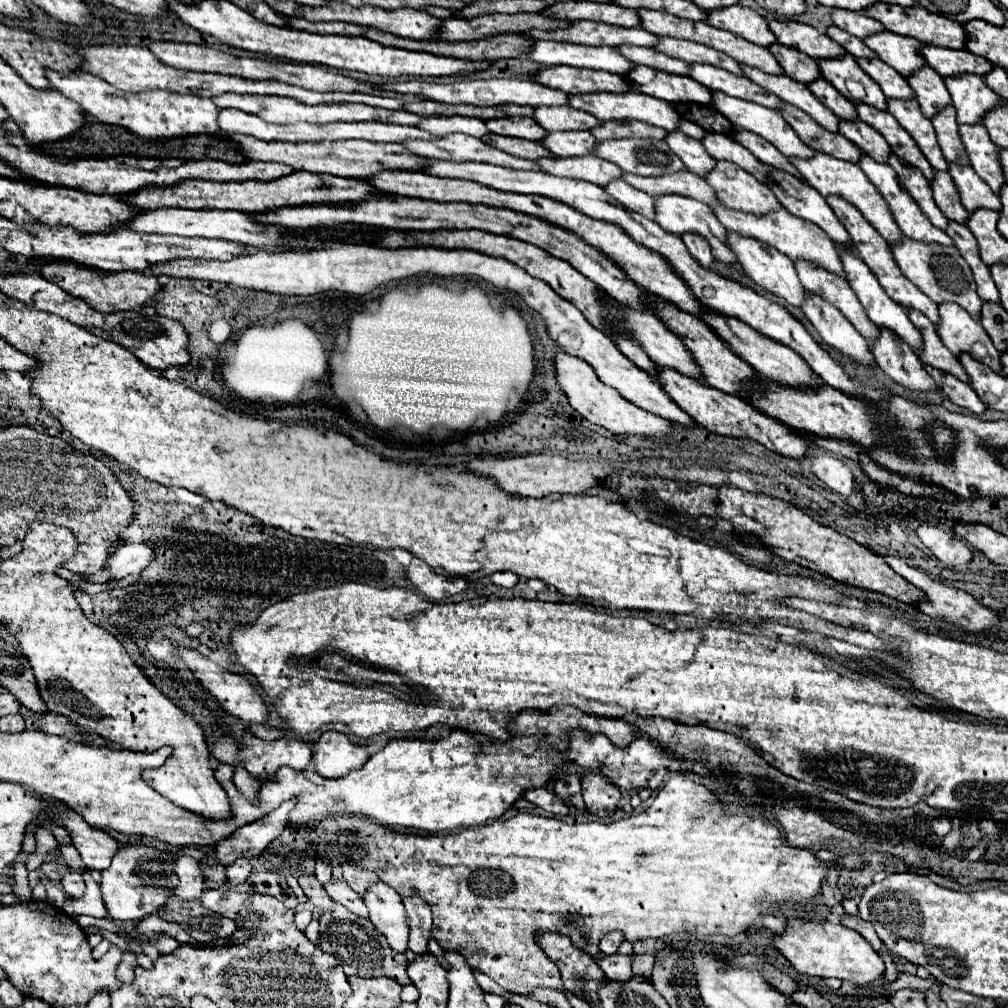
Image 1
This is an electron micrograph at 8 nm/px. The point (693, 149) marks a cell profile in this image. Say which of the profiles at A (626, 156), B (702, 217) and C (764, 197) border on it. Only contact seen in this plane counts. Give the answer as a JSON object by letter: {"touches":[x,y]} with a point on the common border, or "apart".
{"A":{"touches":[674,154]},"B":"apart","C":{"touches":[710,169]}}

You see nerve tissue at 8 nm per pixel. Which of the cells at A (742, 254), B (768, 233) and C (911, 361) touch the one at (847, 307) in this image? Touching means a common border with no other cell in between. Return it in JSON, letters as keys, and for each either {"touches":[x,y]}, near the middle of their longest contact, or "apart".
{"A":{"touches":[798,276]},"B":{"touches":[820,265]},"C":{"touches":[876,335]}}

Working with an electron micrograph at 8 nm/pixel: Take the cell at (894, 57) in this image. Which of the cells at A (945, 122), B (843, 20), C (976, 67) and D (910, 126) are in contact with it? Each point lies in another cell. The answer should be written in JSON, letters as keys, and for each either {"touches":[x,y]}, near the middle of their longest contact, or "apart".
{"A":"apart","B":{"touches":[873,34]},"C":{"touches":[922,55]},"D":"apart"}

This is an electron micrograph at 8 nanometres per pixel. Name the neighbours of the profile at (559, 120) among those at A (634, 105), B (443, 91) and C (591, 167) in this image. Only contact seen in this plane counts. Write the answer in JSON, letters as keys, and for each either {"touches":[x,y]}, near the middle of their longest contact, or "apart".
{"A":{"touches":[585,111]},"B":{"touches":[550,105]},"C":"apart"}

